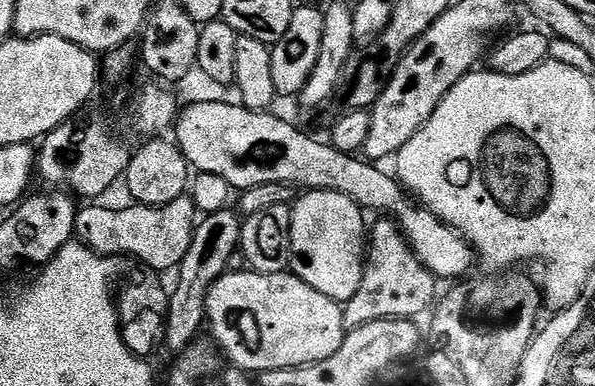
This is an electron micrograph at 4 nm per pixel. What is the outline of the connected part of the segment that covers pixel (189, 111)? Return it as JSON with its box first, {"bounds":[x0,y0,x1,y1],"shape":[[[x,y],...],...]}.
{"bounds":[175,101,475,280],"shape":[[[236,101],[233,102],[193,102],[186,110],[184,107],[178,113],[175,119],[175,131],[177,130],[175,142],[185,157],[186,163],[194,171],[211,176],[223,176],[223,180],[227,180],[229,187],[237,192],[249,190],[259,185],[287,184],[287,182],[294,182],[297,186],[305,186],[301,188],[306,191],[334,190],[356,202],[362,211],[378,210],[381,213],[378,215],[392,220],[414,256],[438,279],[457,280],[470,273],[468,271],[469,264],[474,262],[475,256],[469,243],[446,222],[437,219],[426,206],[414,201],[402,189],[392,173],[384,174],[377,167],[380,165],[369,160],[362,160],[360,157],[357,159],[357,156],[353,154],[344,154],[341,150],[336,150],[329,145],[328,141],[321,139],[320,142],[319,139],[312,138],[311,135],[304,134],[301,130],[296,130],[291,123],[276,118],[273,112],[249,110],[246,106],[242,106]]]}

